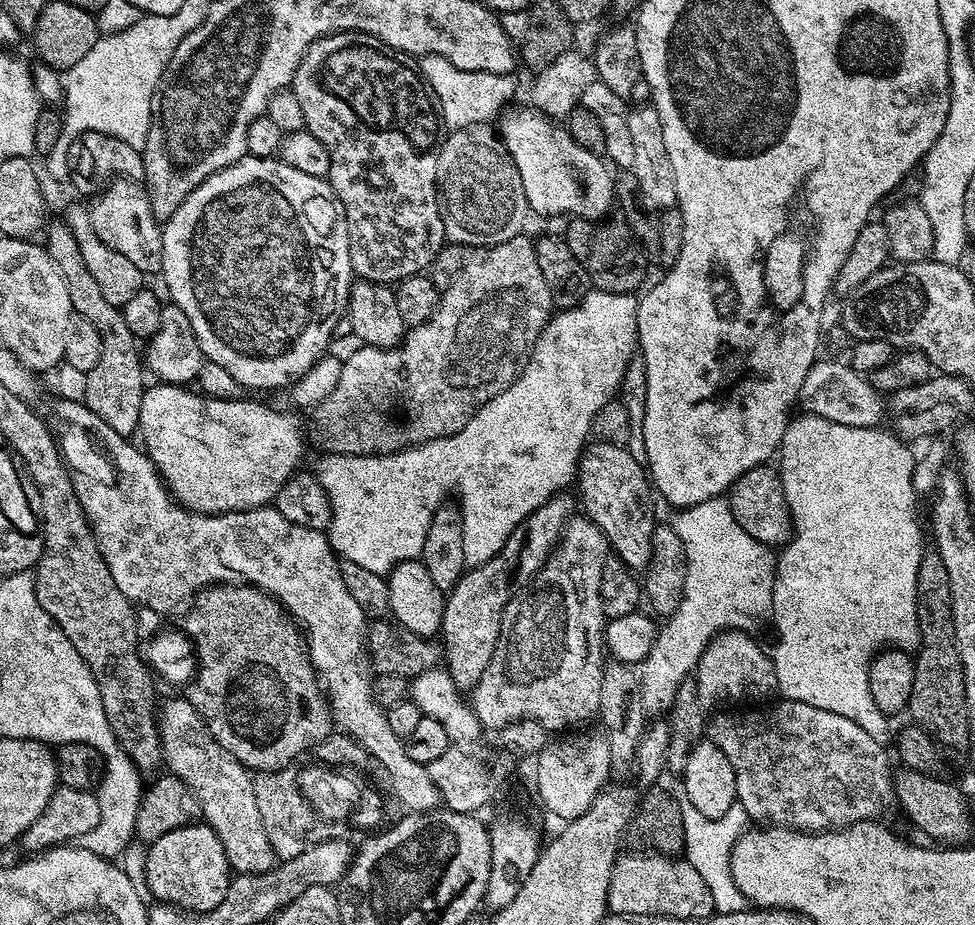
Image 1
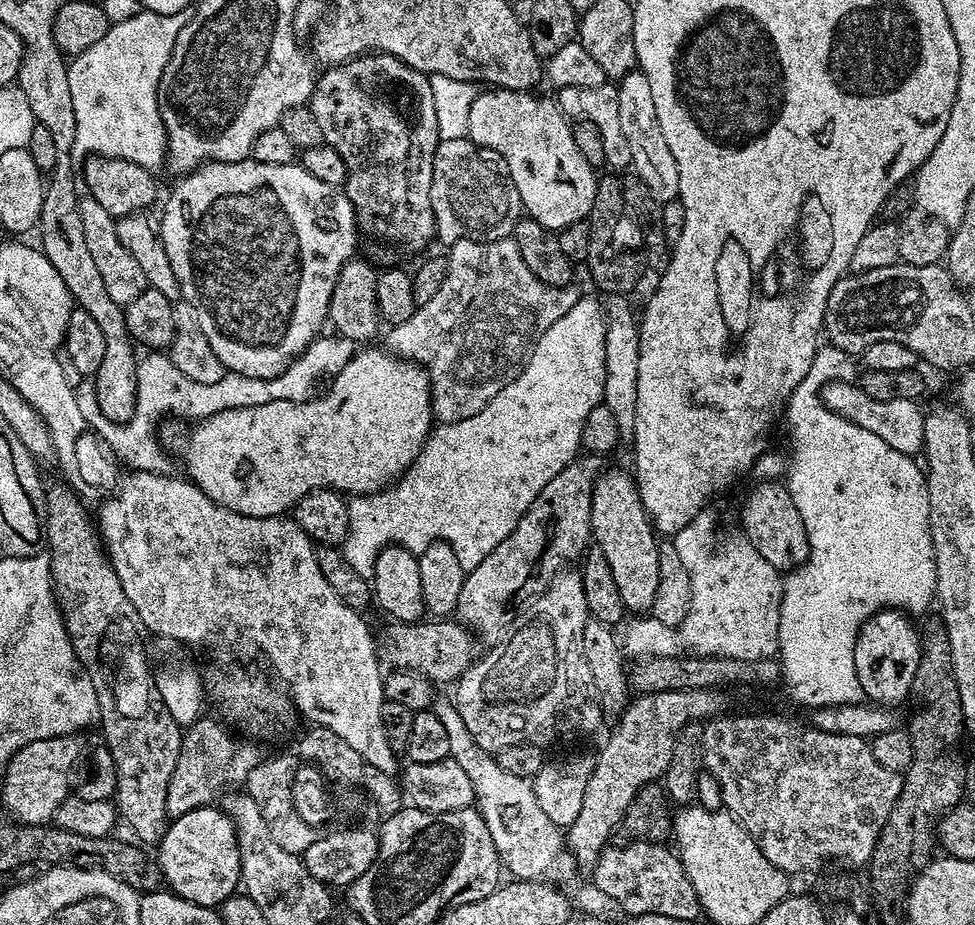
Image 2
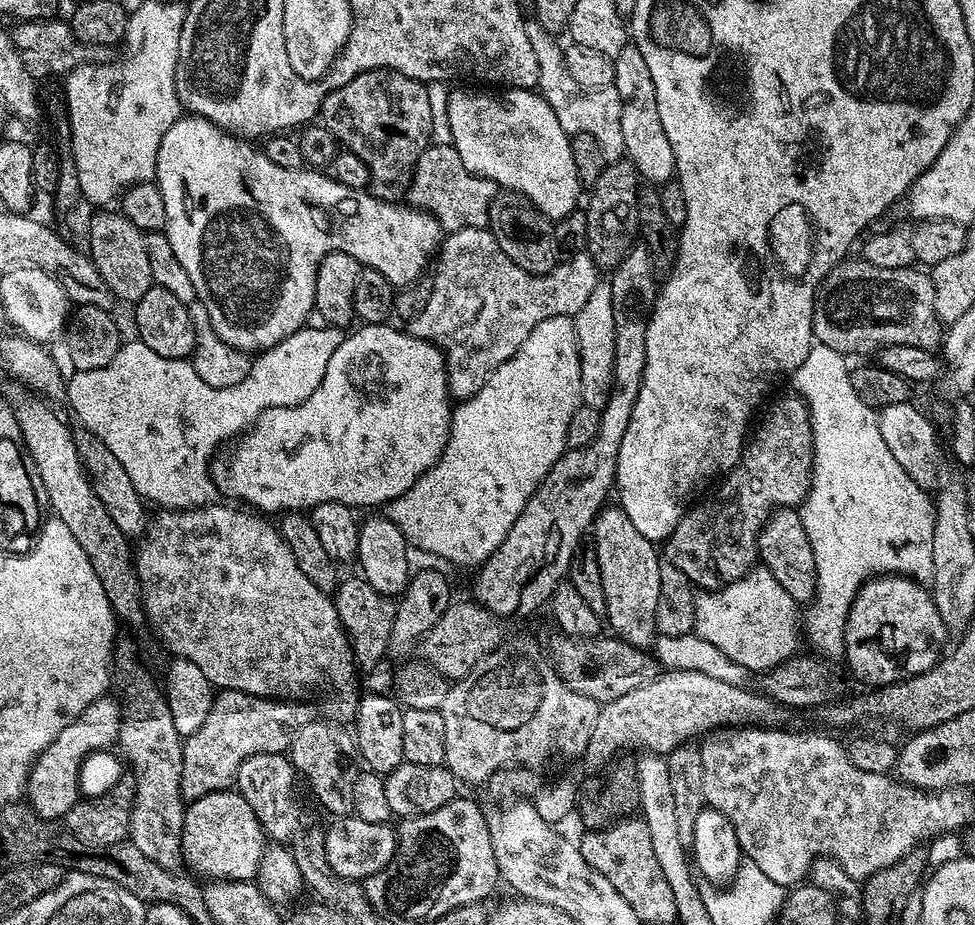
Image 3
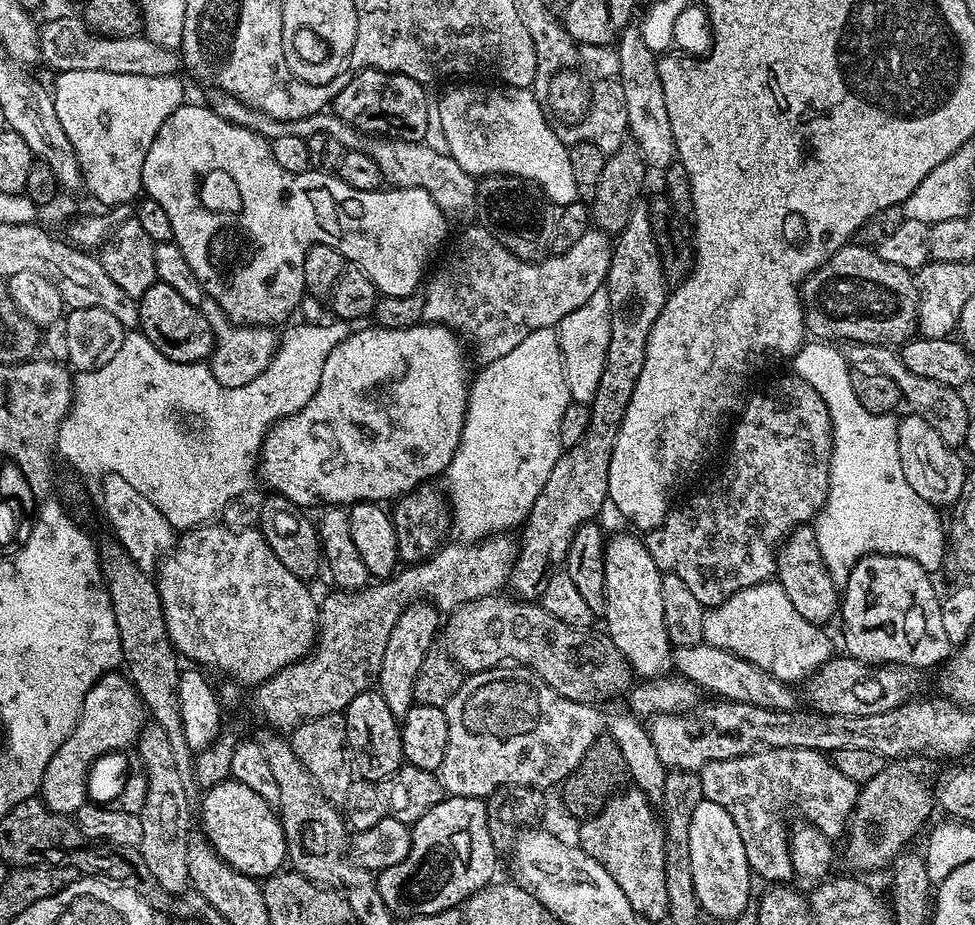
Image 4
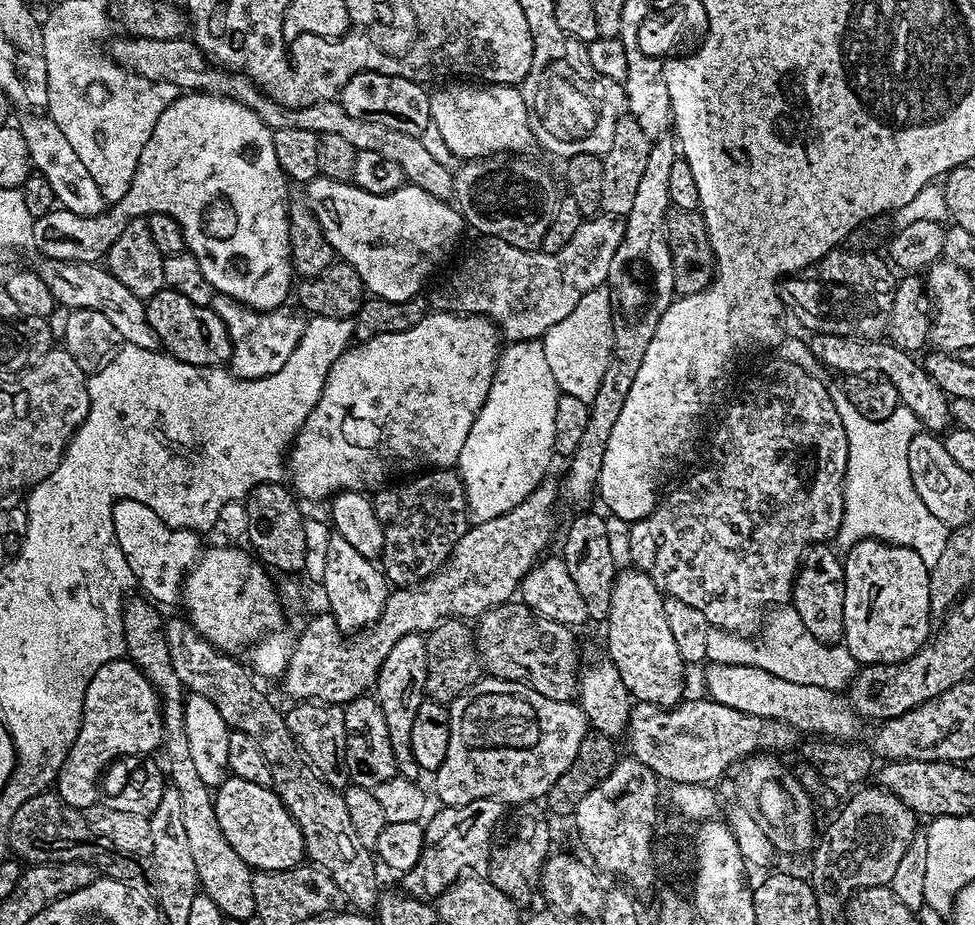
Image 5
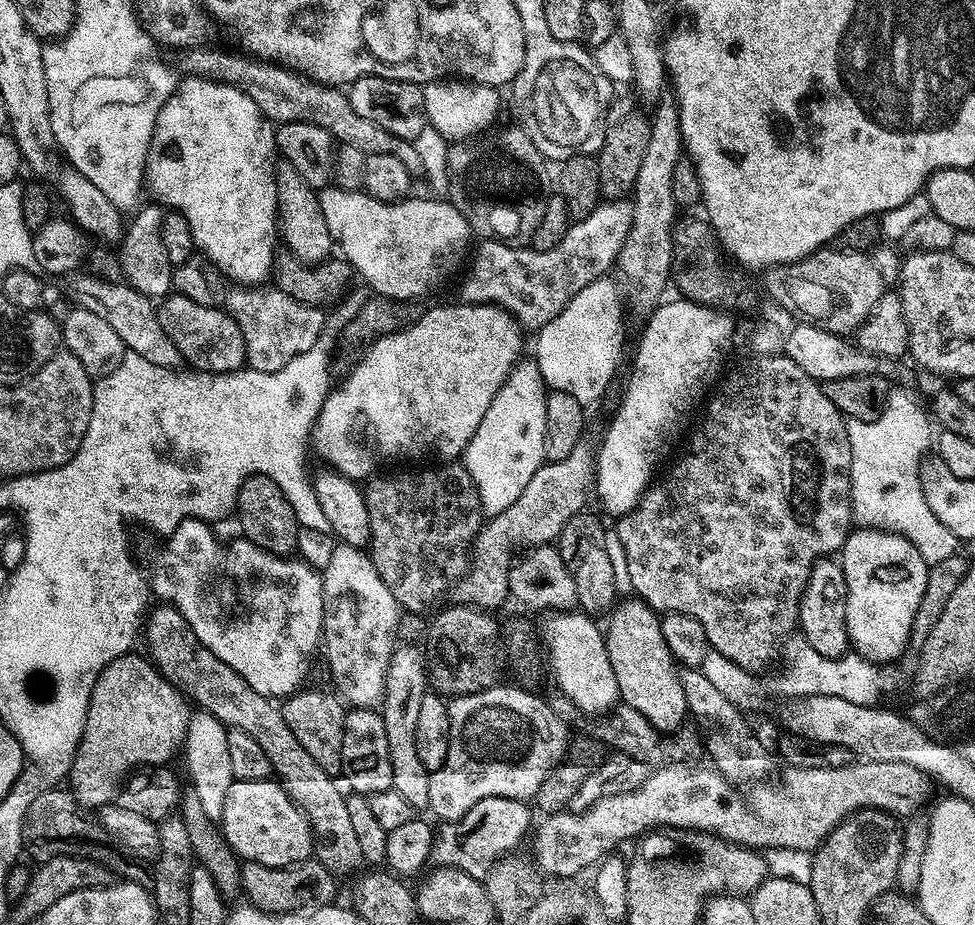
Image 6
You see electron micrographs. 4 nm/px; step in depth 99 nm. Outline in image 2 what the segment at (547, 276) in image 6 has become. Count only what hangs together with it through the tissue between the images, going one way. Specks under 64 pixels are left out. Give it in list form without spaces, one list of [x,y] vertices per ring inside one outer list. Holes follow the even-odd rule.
[[[511,238],[490,241],[459,240],[447,249],[446,259],[448,261],[448,273],[446,278],[442,278],[442,287],[438,290],[438,294],[434,294],[434,298],[430,298],[430,302],[419,305],[416,312],[410,314],[410,318],[406,318],[406,322],[398,322],[387,329],[388,344],[386,343],[386,348],[387,351],[405,360],[413,360],[415,364],[425,368],[432,387],[432,415],[439,423],[453,424],[454,422],[462,422],[466,418],[474,418],[474,414],[483,410],[511,380],[514,380],[516,375],[522,371],[522,365],[527,361],[532,349],[536,347],[540,336],[546,330],[550,330],[550,326],[554,326],[554,322],[558,322],[558,318],[562,318],[562,314],[566,314],[566,310],[570,310],[570,306],[577,304],[582,296],[581,293],[575,292],[575,287],[559,288],[534,278],[534,274],[530,274],[530,266],[526,266],[526,262],[522,262],[522,254],[518,250],[516,241]]]

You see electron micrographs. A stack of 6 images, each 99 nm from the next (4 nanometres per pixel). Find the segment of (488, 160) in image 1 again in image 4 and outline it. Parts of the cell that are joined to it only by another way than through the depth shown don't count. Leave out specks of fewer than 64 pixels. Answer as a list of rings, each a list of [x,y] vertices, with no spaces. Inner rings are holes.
[[[219,90],[209,91],[207,107],[211,108],[214,114],[218,114],[226,122],[242,126],[245,132],[258,134],[260,139],[270,142],[274,138],[297,137],[307,140],[310,134],[334,134],[338,142],[349,152],[368,152],[374,162],[382,170],[385,181],[391,182],[398,188],[421,188],[434,198],[434,202],[449,217],[469,216],[476,211],[476,186],[477,181],[454,158],[447,152],[430,150],[430,146],[423,142],[411,144],[409,140],[393,140],[391,138],[377,138],[372,134],[365,134],[351,128],[346,122],[342,122],[331,111],[325,110],[315,112],[301,120],[275,120],[270,118],[262,110],[244,104],[238,98],[231,96],[229,92]]]

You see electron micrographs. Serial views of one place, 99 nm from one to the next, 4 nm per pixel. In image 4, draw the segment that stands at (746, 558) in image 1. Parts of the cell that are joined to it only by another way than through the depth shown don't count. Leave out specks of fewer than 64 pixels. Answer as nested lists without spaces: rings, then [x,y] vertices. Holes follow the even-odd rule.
[[[765,582],[743,588],[729,600],[709,607],[704,614],[704,643],[732,652],[738,658],[785,682],[803,682],[833,659],[832,640],[818,624],[806,622],[794,610],[779,582]]]

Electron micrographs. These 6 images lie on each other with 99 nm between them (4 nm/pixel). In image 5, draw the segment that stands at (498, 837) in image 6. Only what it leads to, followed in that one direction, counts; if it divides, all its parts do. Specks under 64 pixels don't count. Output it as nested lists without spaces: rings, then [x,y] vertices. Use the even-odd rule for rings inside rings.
[[[475,800],[466,806],[444,806],[439,809],[441,812],[433,811],[423,825],[421,857],[412,869],[403,873],[403,891],[415,900],[432,902],[465,874],[487,873],[488,851],[494,840],[492,831],[500,820],[500,808],[502,804],[498,800]]]

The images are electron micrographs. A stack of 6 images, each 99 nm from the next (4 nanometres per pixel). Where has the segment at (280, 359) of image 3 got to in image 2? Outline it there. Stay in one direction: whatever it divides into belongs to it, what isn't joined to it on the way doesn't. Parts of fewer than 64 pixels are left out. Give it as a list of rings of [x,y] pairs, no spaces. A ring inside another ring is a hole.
[[[321,334],[301,356],[297,356],[283,372],[274,378],[250,378],[237,372],[228,372],[218,382],[194,382],[178,366],[174,366],[171,355],[148,354],[136,366],[136,413],[125,424],[110,422],[98,410],[96,385],[83,382],[77,385],[76,397],[78,410],[82,410],[87,427],[92,428],[100,436],[112,440],[112,448],[131,467],[138,472],[167,473],[168,456],[156,437],[156,416],[164,416],[173,412],[176,416],[193,416],[199,422],[205,416],[213,416],[227,408],[245,408],[246,406],[262,406],[271,400],[307,400],[313,395],[312,387],[324,376],[327,368],[341,368],[358,351],[357,341],[339,334]]]

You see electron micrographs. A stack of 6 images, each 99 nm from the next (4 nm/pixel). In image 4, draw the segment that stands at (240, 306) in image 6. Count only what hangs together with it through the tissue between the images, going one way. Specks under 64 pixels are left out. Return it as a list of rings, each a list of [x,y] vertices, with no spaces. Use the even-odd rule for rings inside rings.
[[[207,298],[198,307],[206,322],[210,322],[212,354],[206,363],[216,381],[227,388],[237,388],[254,382],[254,378],[258,378],[258,374],[262,374],[262,370],[266,370],[276,356],[277,329],[272,326],[236,324],[231,316],[225,314],[218,306],[218,302]]]

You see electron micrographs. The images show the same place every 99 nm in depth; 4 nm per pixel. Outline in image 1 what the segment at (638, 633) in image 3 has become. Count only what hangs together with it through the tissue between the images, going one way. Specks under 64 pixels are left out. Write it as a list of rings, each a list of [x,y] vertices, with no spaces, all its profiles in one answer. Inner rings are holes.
[[[592,442],[585,447],[578,465],[578,500],[588,519],[594,521],[608,538],[608,547],[627,568],[647,569],[652,535],[658,523],[652,505],[654,488],[645,466],[631,458],[627,447]]]

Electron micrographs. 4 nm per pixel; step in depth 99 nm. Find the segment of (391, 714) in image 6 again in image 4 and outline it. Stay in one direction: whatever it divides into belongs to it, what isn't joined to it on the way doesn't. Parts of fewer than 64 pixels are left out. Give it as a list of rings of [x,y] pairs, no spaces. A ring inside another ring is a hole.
[[[417,602],[409,606],[394,622],[394,630],[390,630],[390,642],[386,642],[386,654],[382,654],[382,666],[378,677],[378,691],[386,698],[386,706],[397,718],[412,709],[414,678],[422,668],[422,662],[429,652],[433,651],[438,633],[442,628],[442,616],[431,603]]]

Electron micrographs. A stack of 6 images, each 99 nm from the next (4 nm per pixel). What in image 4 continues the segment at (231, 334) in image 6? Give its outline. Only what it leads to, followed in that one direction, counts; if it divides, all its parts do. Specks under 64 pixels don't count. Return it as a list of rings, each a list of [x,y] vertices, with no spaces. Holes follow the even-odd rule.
[[[155,283],[138,298],[140,306],[139,331],[166,358],[183,364],[199,364],[212,354],[210,322],[201,314],[197,305],[186,302],[175,290],[162,283]]]

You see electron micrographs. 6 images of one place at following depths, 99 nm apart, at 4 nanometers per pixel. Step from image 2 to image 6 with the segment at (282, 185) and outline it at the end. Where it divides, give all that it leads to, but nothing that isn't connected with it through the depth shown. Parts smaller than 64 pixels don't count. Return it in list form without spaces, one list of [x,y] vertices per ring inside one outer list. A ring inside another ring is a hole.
[[[185,75],[182,82],[177,83],[176,90],[172,96],[164,103],[160,111],[160,117],[156,120],[154,134],[148,147],[148,157],[144,167],[144,178],[147,187],[152,188],[152,192],[157,201],[165,209],[173,212],[181,212],[190,222],[190,234],[194,234],[196,252],[203,254],[210,262],[218,266],[220,273],[229,281],[240,286],[256,286],[269,279],[272,271],[272,249],[270,244],[277,241],[278,221],[276,218],[276,169],[274,167],[274,128],[271,123],[264,119],[262,110],[254,106],[243,94],[236,91],[234,86],[222,84],[219,80],[208,81],[202,76]],[[335,186],[323,189],[319,193],[319,198],[322,214],[326,214],[326,226],[330,226],[330,230],[334,233],[339,251],[340,248],[344,251],[341,252],[343,259],[352,265],[357,277],[360,275],[373,288],[371,290],[373,293],[392,296],[396,300],[424,298],[431,288],[438,287],[443,280],[450,279],[456,271],[459,273],[465,267],[466,257],[470,252],[470,244],[468,248],[470,229],[466,218],[462,218],[459,210],[449,204],[447,199],[405,198],[394,204],[383,204],[381,200],[375,200],[363,190],[347,192]]]

